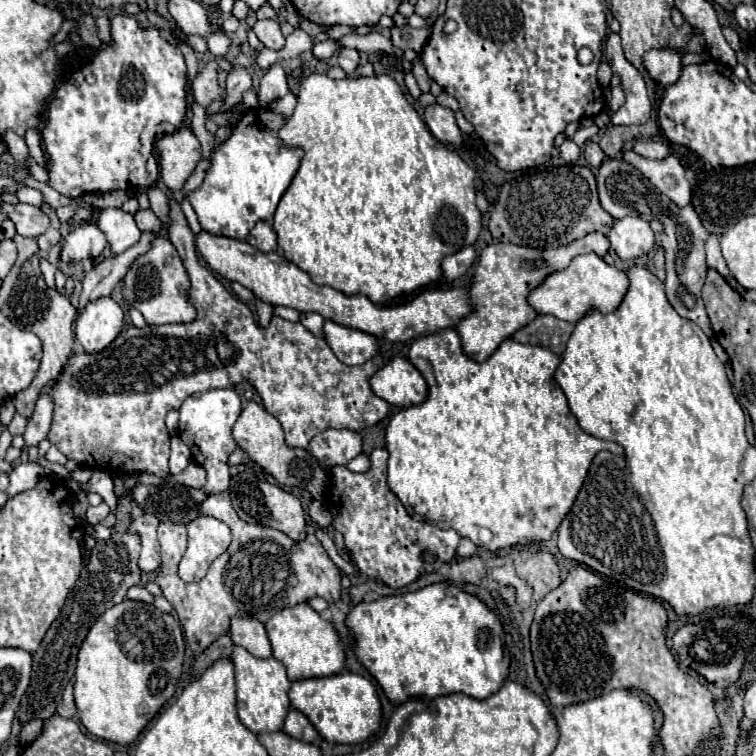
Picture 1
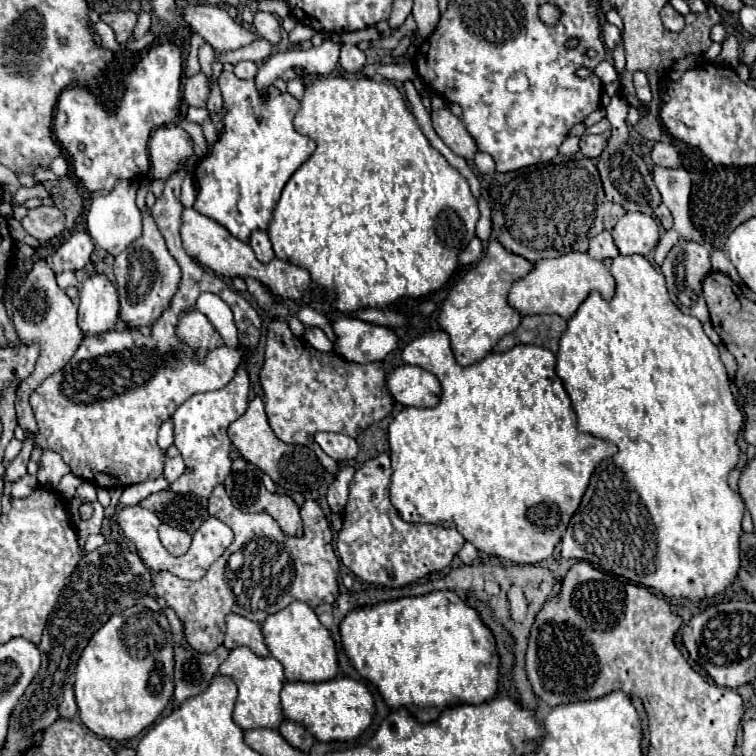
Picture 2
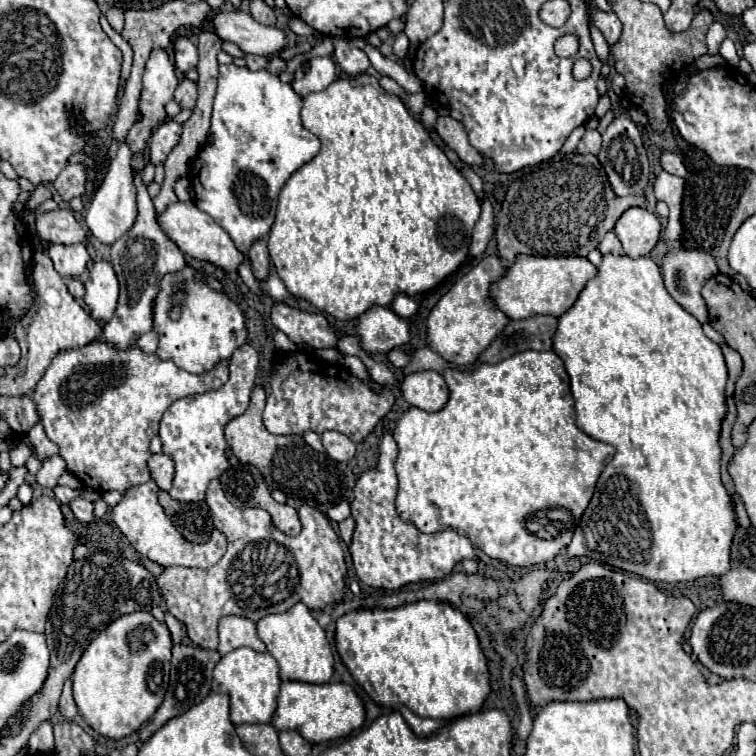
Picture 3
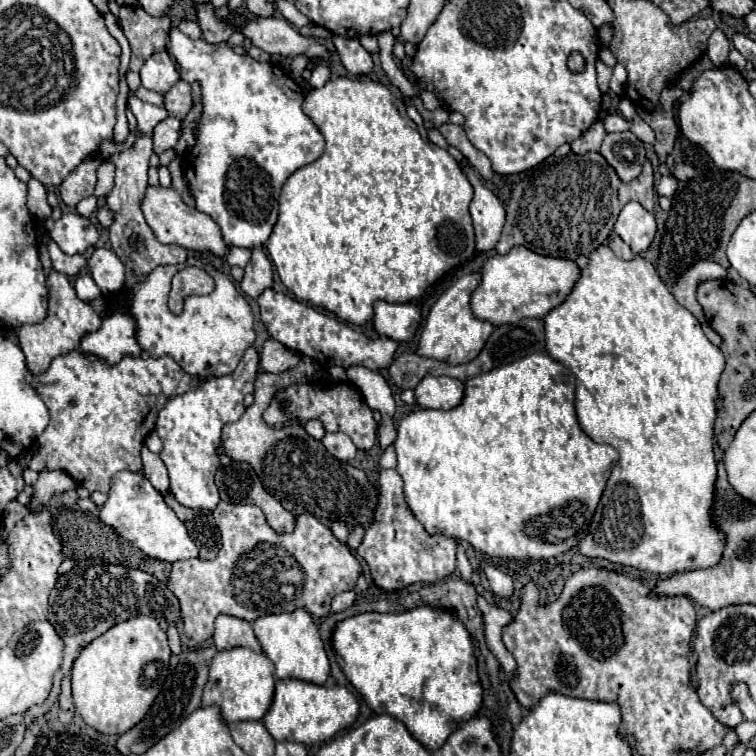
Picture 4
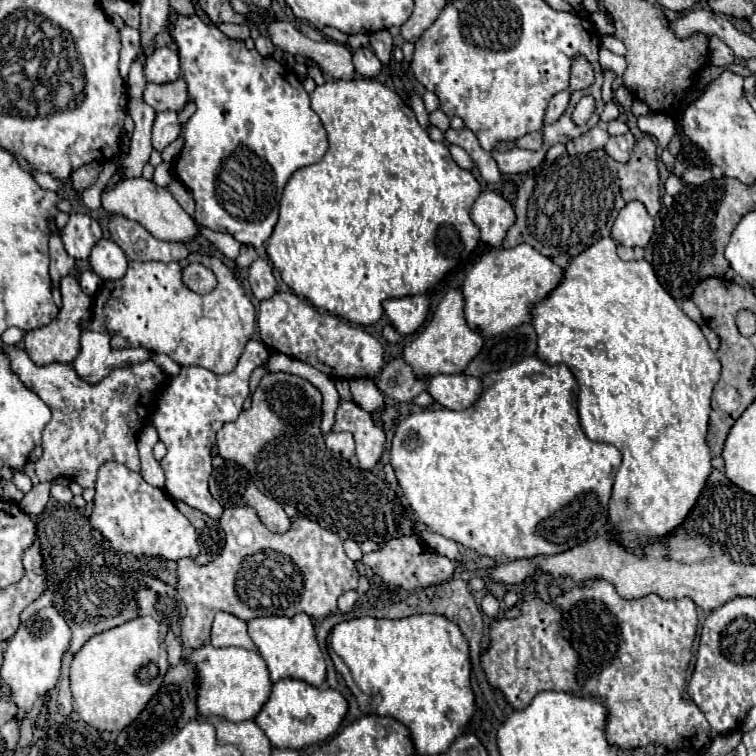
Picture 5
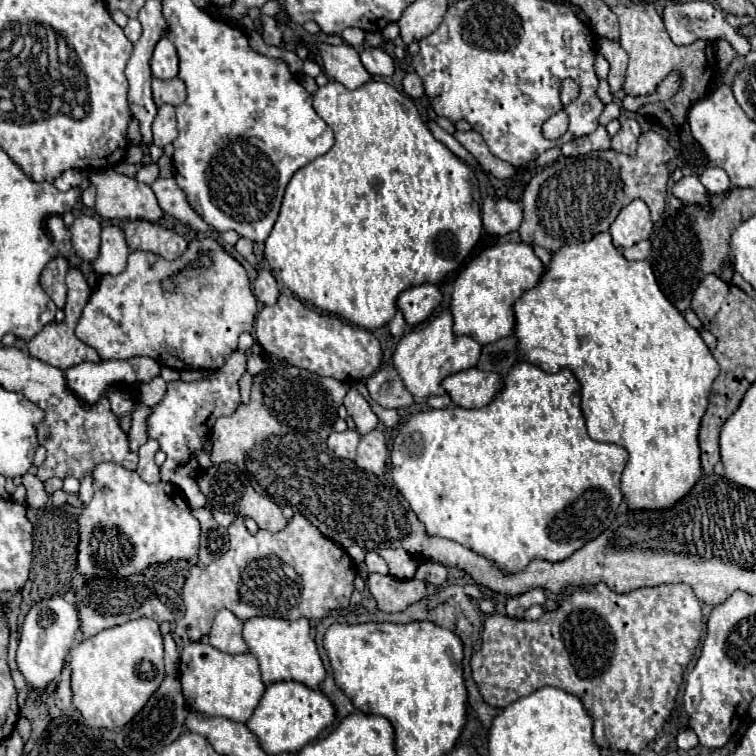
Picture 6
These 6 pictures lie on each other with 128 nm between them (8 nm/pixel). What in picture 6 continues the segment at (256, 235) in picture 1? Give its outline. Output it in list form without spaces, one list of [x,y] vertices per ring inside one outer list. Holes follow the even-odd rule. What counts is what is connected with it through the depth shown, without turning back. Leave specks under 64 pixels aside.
[[[262,268],[258,270],[258,278],[254,282],[254,296],[262,302],[262,304],[274,304],[278,300],[278,284],[274,280],[274,276],[270,274],[270,270]]]

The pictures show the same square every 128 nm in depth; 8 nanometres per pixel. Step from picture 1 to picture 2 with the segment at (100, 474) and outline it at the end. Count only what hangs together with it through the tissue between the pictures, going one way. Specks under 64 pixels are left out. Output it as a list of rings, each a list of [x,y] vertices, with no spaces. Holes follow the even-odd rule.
[[[68,473],[62,477],[57,486],[57,490],[66,498],[71,499],[76,496],[77,488],[82,484],[83,480],[74,476],[73,473]]]

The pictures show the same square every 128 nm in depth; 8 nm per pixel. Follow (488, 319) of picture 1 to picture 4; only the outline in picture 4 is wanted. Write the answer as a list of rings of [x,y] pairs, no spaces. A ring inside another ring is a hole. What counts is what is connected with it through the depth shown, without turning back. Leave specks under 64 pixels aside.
[[[612,234],[612,240],[610,240],[610,248],[616,252],[616,256],[618,258],[626,258],[626,260],[630,260],[630,258],[634,258],[634,254],[630,252],[630,248],[616,236],[616,234]],[[480,272],[466,274],[466,276],[458,278],[436,300],[436,304],[428,312],[426,326],[424,326],[422,336],[420,336],[420,344],[418,344],[420,356],[432,356],[432,358],[444,360],[448,364],[466,364],[480,354],[480,350],[484,348],[486,340],[490,338],[490,334],[494,330],[494,326],[488,320],[476,318],[472,314],[472,308],[470,308],[470,298],[472,298],[472,292],[478,288],[480,278],[482,278]]]

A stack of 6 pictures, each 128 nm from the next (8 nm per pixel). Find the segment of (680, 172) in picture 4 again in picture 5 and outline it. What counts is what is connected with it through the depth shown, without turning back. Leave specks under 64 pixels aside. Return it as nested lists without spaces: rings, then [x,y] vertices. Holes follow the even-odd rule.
[[[688,168],[682,178],[687,184],[702,184],[712,178],[712,172],[704,168]]]

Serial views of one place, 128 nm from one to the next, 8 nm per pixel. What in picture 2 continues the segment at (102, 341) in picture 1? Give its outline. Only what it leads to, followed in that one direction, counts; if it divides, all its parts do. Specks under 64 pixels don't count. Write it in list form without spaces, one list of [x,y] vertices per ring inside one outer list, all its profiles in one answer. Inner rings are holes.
[[[94,274],[80,288],[78,326],[86,336],[104,336],[114,330],[118,322],[118,294],[116,288],[102,274]]]

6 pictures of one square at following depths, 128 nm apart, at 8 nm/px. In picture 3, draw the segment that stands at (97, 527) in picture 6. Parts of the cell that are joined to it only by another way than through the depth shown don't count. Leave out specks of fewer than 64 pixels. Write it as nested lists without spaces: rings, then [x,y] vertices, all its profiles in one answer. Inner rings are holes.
[[[154,480],[130,488],[124,494],[124,500],[112,508],[112,522],[120,528],[120,532],[128,538],[128,542],[144,556],[148,556],[152,562],[158,562],[160,566],[184,566],[184,568],[210,568],[214,566],[226,552],[226,536],[220,530],[212,530],[208,544],[202,544],[202,548],[194,542],[186,542],[180,538],[178,530],[172,530],[172,522],[164,514],[164,510],[158,504],[158,486]]]

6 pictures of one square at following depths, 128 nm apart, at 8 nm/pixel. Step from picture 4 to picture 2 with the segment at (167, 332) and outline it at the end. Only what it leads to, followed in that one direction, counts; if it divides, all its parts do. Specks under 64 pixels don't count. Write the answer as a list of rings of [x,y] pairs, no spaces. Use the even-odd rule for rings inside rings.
[[[192,310],[192,312],[186,312],[186,314],[180,316],[176,334],[188,346],[196,348],[198,360],[204,356],[204,352],[208,352],[208,350],[224,344],[222,338],[220,338],[220,334],[216,332],[216,328],[212,328],[212,324],[208,322],[208,318],[202,312],[198,312],[198,310]]]

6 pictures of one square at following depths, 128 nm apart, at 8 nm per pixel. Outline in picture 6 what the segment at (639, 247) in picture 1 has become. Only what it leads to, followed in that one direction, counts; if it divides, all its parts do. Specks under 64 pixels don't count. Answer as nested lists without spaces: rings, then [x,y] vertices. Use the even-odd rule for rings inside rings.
[[[632,200],[620,210],[616,220],[612,222],[610,234],[616,248],[628,248],[642,240],[648,240],[648,236],[652,234],[648,206],[642,200]]]

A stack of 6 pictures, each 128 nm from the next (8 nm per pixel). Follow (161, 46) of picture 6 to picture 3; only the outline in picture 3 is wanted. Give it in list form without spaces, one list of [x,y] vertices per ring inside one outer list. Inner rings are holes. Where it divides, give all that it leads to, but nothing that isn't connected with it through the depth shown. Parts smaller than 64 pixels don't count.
[[[158,48],[158,50],[152,50],[150,54],[150,60],[148,60],[148,68],[144,70],[144,76],[142,76],[142,94],[140,94],[140,100],[138,100],[138,114],[140,118],[132,124],[132,128],[128,130],[128,136],[126,136],[126,142],[130,146],[130,152],[136,156],[136,154],[142,154],[146,144],[148,144],[148,138],[150,138],[150,132],[162,124],[168,114],[164,110],[164,106],[174,98],[174,90],[178,86],[178,74],[176,74],[176,66],[174,66],[174,60],[170,56],[170,52]]]

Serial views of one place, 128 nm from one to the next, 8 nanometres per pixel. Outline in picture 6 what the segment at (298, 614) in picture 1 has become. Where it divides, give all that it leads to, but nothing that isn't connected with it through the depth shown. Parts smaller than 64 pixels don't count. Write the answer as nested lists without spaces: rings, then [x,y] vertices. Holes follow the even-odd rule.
[[[250,618],[244,622],[244,640],[250,652],[258,658],[264,684],[272,684],[278,680],[294,680],[302,682],[312,690],[318,690],[324,682],[324,664],[320,660],[314,638],[310,636],[310,622],[306,618],[300,620],[282,620],[282,618]]]

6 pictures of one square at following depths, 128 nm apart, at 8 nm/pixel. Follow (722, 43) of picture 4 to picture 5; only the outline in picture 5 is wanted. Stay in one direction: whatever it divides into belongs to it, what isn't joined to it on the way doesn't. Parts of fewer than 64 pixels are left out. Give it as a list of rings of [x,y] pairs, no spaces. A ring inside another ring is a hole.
[[[710,36],[710,62],[714,66],[728,66],[734,62],[734,52],[718,36]]]

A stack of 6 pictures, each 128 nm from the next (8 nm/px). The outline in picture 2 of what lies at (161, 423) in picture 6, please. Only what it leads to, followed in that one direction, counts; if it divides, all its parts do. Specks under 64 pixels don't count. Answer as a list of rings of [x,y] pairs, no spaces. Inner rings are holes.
[[[204,292],[204,294],[200,294],[196,308],[214,324],[214,328],[218,330],[218,334],[222,336],[226,346],[238,346],[234,316],[232,316],[230,306],[224,300],[220,300],[216,294]],[[244,366],[236,372],[236,376],[230,380],[228,386],[214,390],[214,392],[202,392],[194,394],[188,398],[182,406],[172,416],[174,422],[174,446],[180,450],[184,462],[186,462],[186,472],[180,476],[170,488],[180,494],[198,494],[202,498],[210,498],[212,490],[218,484],[224,484],[226,476],[230,474],[230,448],[232,442],[226,434],[228,426],[238,420],[248,406],[248,390],[250,390],[250,380],[244,372]]]

